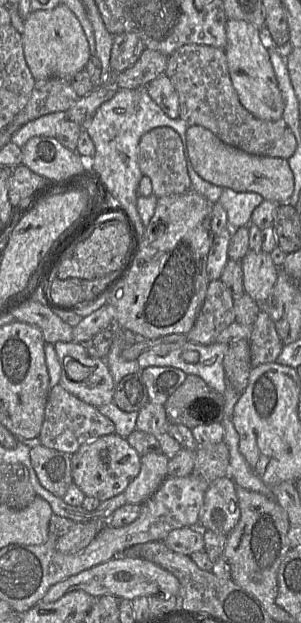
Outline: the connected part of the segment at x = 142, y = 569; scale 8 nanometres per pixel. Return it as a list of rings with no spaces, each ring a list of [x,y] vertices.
[[[119,555],[54,584],[49,588],[41,602],[53,602],[76,590],[82,590],[98,598],[103,595],[113,595],[117,598],[132,601],[138,597],[150,597],[158,593],[171,593],[172,595],[180,596],[181,585],[171,572],[151,561]]]

